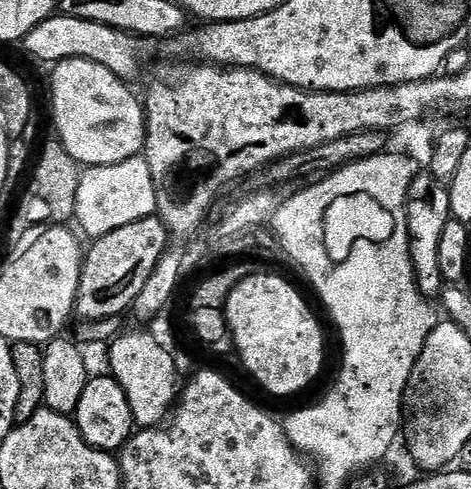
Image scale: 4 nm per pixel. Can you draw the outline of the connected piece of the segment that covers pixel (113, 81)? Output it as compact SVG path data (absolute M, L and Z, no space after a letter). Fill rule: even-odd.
M68 59L67 61L57 62L56 68L58 69L54 73L54 125L58 128L56 133L57 140L62 142L62 145L74 158L79 161L83 166L89 167L92 165L115 165L120 163L124 159L132 159L139 156L146 148L146 110L143 102L133 93L131 86L127 82L122 81L116 75L112 75L112 71L108 71L104 67L100 67L100 63L92 63L91 61L85 61L84 59Z

